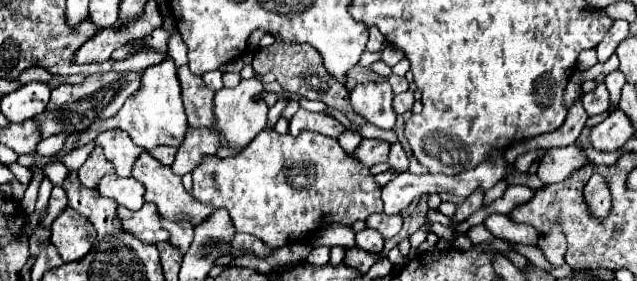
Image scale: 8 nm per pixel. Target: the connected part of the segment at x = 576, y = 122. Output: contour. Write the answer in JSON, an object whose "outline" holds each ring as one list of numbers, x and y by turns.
{"outline":[[579,92,577,100,575,100,573,106,569,108,569,114,567,114,565,124,563,124,559,130,539,135,537,138,527,140,527,142,521,142,521,144,515,144,513,148,509,148,509,154,525,154,525,152,529,152,529,150,543,148,543,146,545,146,545,148,559,148,573,144,573,142,579,138,579,134,581,134,581,130,583,130,587,118,589,118,587,112,585,112,585,108,583,108,581,98,583,98,583,96,581,96,581,92]]}

